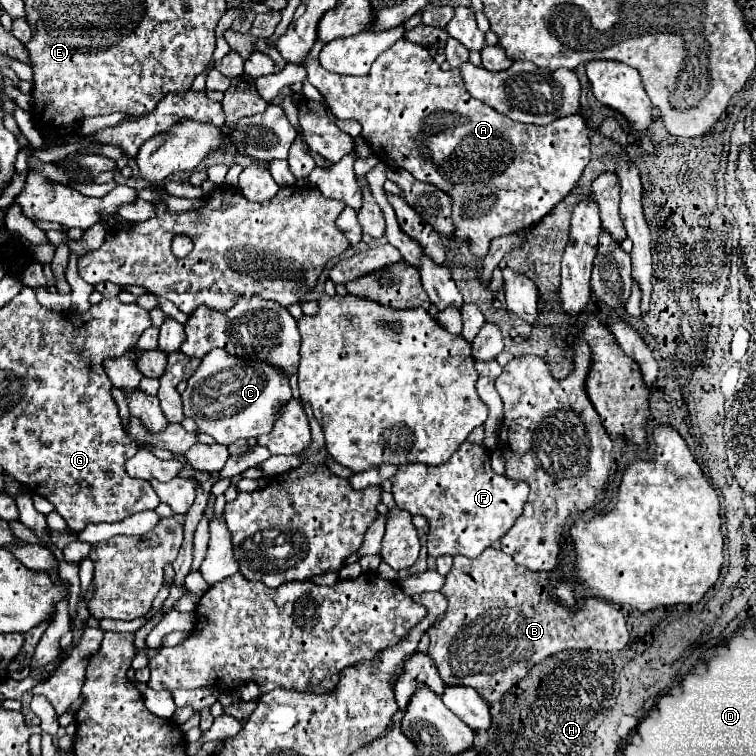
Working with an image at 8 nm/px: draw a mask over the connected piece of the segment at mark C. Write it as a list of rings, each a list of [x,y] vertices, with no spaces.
[[[212,349],[196,369],[196,373],[188,379],[188,387],[182,393],[184,415],[196,419],[198,429],[212,435],[220,445],[230,445],[242,437],[260,437],[274,429],[274,423],[280,417],[280,407],[292,399],[292,389],[286,373],[266,361],[244,361],[240,357],[232,357],[224,349]]]

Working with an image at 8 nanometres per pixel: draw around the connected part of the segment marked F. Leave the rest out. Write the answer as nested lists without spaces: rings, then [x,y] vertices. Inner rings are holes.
[[[464,441],[454,455],[434,467],[434,465],[400,465],[398,473],[390,479],[392,481],[392,495],[400,509],[410,511],[412,515],[422,515],[430,523],[430,539],[428,539],[428,553],[434,557],[440,555],[466,555],[466,557],[478,557],[486,547],[490,547],[494,541],[498,541],[516,521],[516,517],[522,513],[522,507],[528,499],[528,485],[510,481],[504,475],[496,475],[490,467],[490,455],[484,447],[474,445],[470,441]]]

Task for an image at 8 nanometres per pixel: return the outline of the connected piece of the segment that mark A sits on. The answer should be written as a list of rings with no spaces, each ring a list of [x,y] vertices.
[[[400,39],[394,47],[386,49],[364,77],[330,73],[310,55],[302,59],[302,67],[306,69],[308,81],[324,95],[330,111],[338,119],[356,119],[362,125],[362,137],[382,163],[406,169],[418,181],[436,185],[450,195],[454,235],[468,239],[470,251],[476,259],[486,257],[492,239],[524,231],[540,223],[572,191],[590,161],[588,127],[578,113],[542,127],[514,123],[506,115],[474,99],[464,87],[460,69],[440,69],[426,47],[410,41]]]

